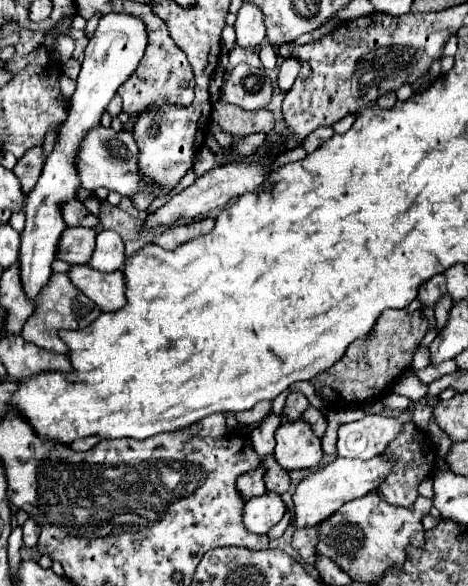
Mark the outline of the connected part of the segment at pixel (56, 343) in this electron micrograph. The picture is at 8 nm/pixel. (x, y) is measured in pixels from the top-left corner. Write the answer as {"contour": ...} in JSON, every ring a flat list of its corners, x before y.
{"contour":[[53,275,47,283,47,289,43,289,43,297,39,297,39,313,33,313,27,319,27,325,23,327,23,339,35,343,37,347,43,347,47,351,55,351,61,355,69,355,69,347,61,341,59,331,71,329,71,325,91,325,101,315,101,309,89,301,69,279,69,275]]}

